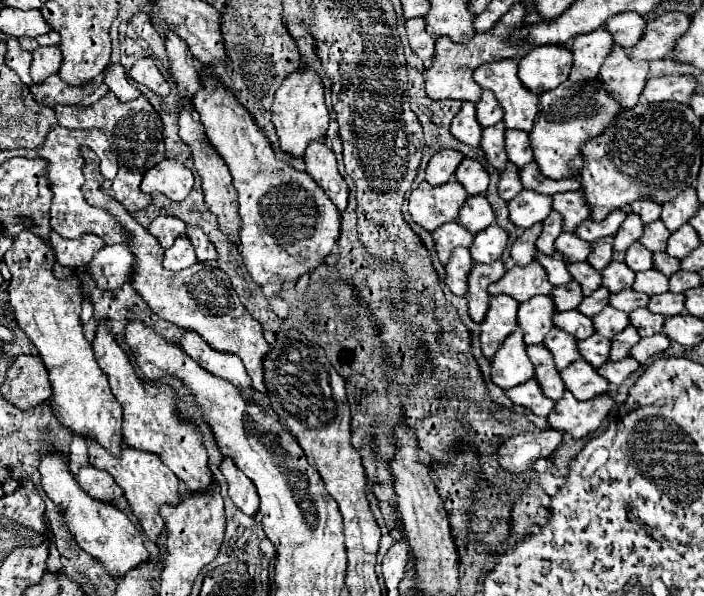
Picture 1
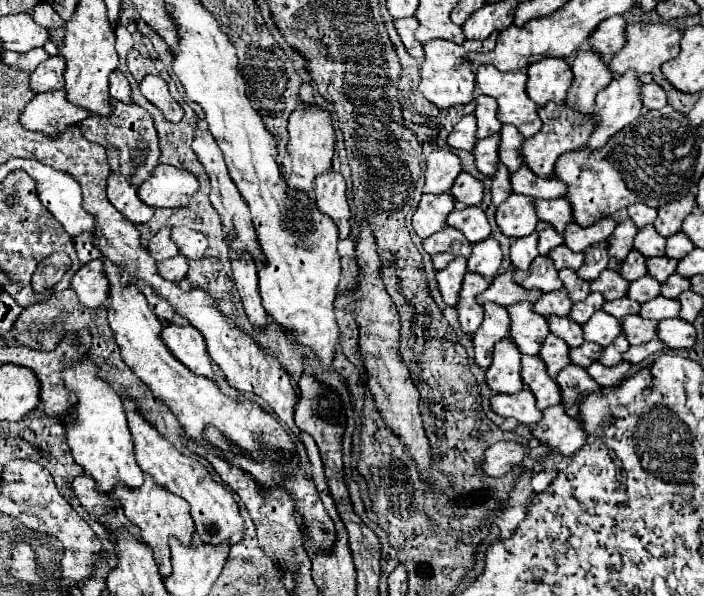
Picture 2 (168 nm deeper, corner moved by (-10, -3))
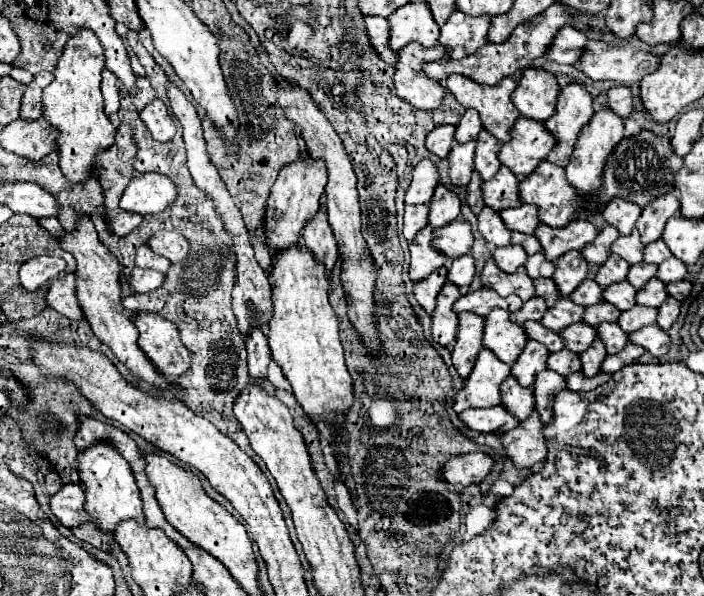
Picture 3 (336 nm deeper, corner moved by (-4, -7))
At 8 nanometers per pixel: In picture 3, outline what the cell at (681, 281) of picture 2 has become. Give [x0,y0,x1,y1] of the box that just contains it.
[637,279,667,307]

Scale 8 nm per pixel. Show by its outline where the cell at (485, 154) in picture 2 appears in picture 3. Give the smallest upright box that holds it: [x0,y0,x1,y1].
[449,143,475,187]

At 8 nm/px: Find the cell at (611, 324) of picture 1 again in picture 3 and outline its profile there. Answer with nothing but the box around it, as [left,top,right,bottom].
[561,321,597,353]

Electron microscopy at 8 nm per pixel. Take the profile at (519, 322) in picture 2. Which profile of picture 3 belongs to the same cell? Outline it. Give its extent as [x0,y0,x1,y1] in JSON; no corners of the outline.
[483,309,527,365]

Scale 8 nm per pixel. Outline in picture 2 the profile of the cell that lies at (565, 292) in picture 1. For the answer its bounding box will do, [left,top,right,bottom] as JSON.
[535,291,571,317]

